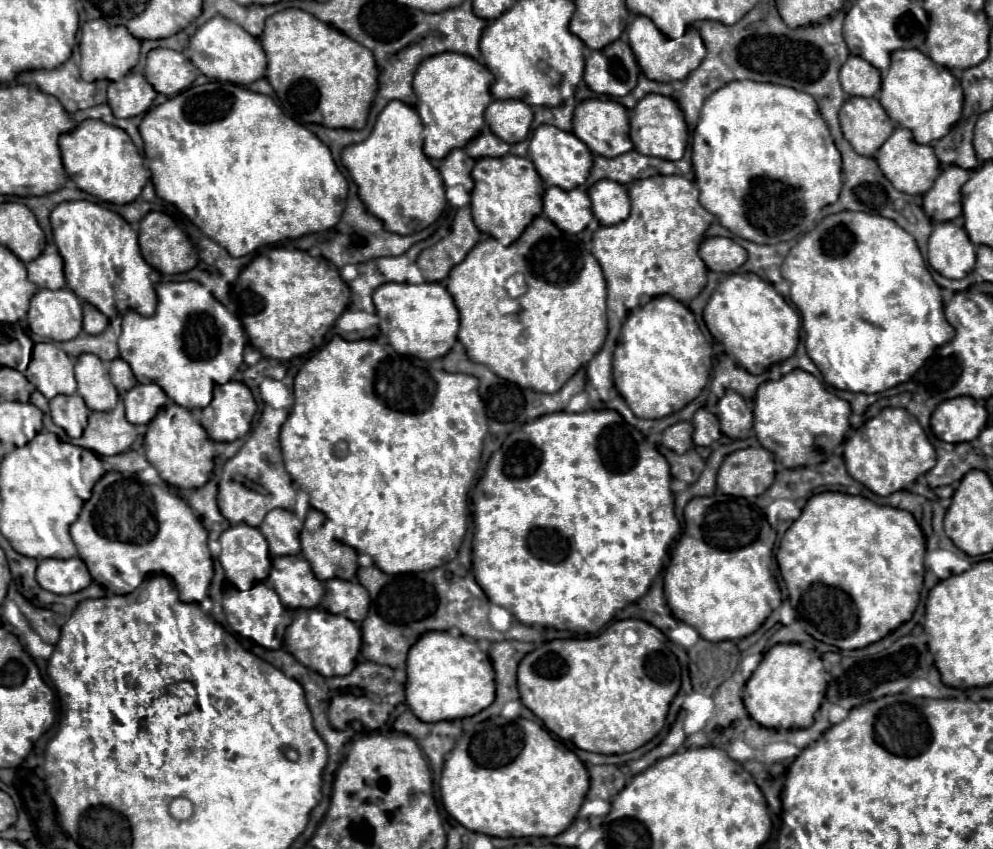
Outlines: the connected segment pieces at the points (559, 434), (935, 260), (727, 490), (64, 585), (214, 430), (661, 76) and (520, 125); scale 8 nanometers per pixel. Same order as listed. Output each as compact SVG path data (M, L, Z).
M588 410L588 412L554 412L526 422L520 430L510 432L500 450L496 450L476 484L474 502L474 540L472 540L472 572L478 586L486 592L492 604L506 608L522 624L540 624L574 634L598 634L618 610L644 596L652 580L660 574L664 556L674 540L680 536L680 522L674 514L674 494L670 488L672 476L666 458L646 440L642 432L630 426L616 410Z
M954 222L936 224L928 240L928 264L944 278L960 280L974 270L976 246Z
M766 448L736 450L718 470L718 490L730 496L750 498L764 494L774 482L774 456Z
M78 556L68 560L40 560L36 580L44 590L58 595L74 594L92 582L86 564Z
M230 380L222 386L216 386L209 405L214 408L214 418L210 418L212 420L206 431L212 440L232 442L250 430L256 402L246 384Z
M636 16L626 32L628 32L628 42L636 56L636 62L648 80L656 80L656 82L684 80L692 70L700 66L700 62L706 56L706 48L698 30L692 30L690 34L684 34L672 40L664 36L648 16Z
M494 100L486 108L486 122L498 138L516 144L530 134L532 108L522 100Z

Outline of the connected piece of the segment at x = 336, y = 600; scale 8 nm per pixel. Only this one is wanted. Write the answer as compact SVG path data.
M334 578L326 582L326 594L323 595L320 606L332 614L340 614L348 620L360 622L366 618L370 596L368 590L358 582Z

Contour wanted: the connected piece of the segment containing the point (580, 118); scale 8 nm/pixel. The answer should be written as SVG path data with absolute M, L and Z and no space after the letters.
M584 100L576 106L574 110L574 128L572 132L594 152L606 158L614 158L620 156L622 152L632 150L632 142L630 142L630 126L628 126L628 112L622 104L614 102L614 100Z

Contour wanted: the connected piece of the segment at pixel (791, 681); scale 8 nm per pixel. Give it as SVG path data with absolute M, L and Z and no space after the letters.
M776 644L744 686L744 706L764 728L808 728L826 694L826 670L816 650L802 644Z

